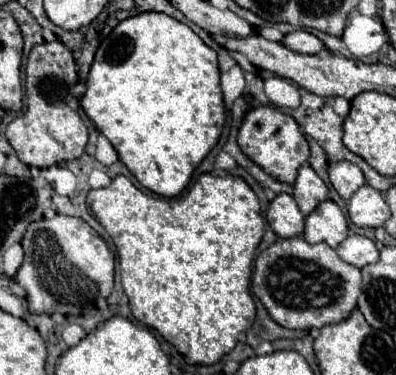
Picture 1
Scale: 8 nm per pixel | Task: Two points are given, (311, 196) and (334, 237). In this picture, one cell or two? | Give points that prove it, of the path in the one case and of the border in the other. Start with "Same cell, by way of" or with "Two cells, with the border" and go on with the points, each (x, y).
Two cells, with the border (305, 216), (308, 216), (310, 213), (312, 213), (312, 211), (322, 201), (325, 201), (327, 198), (330, 197)

